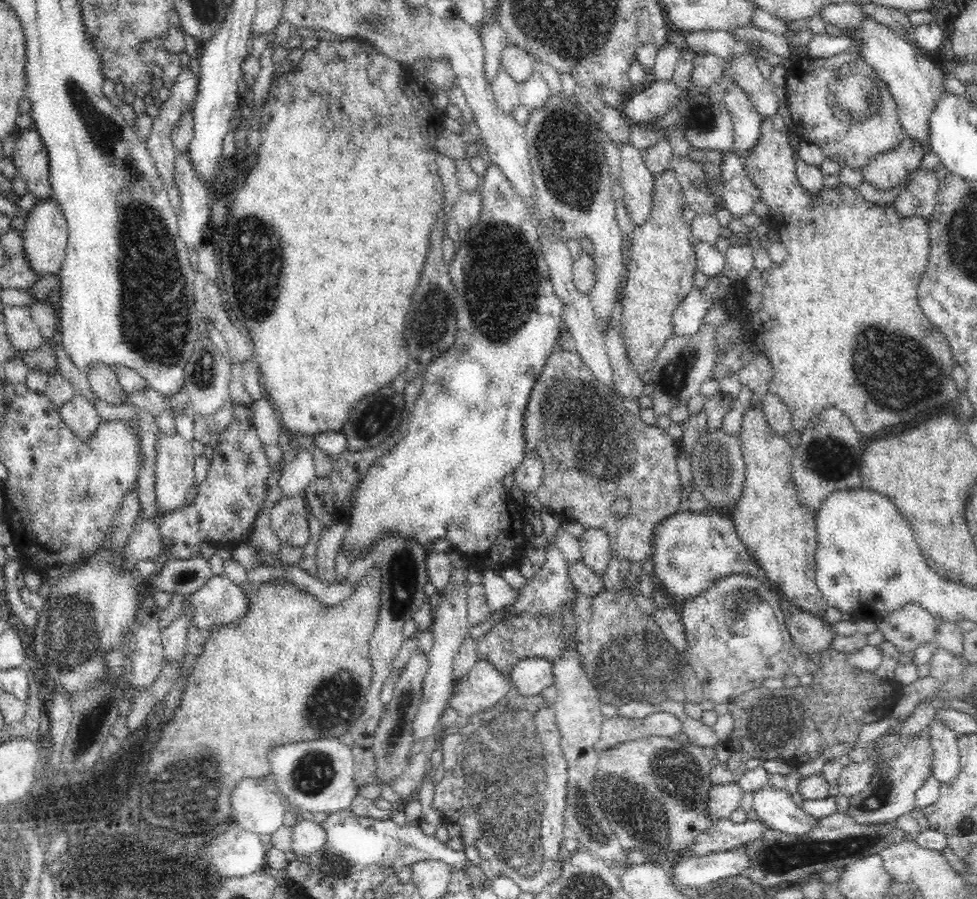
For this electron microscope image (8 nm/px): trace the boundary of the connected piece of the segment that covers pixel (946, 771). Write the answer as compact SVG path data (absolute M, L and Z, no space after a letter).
M934 719L929 722L930 746L933 748L931 774L941 783L959 773L959 734L948 723Z

